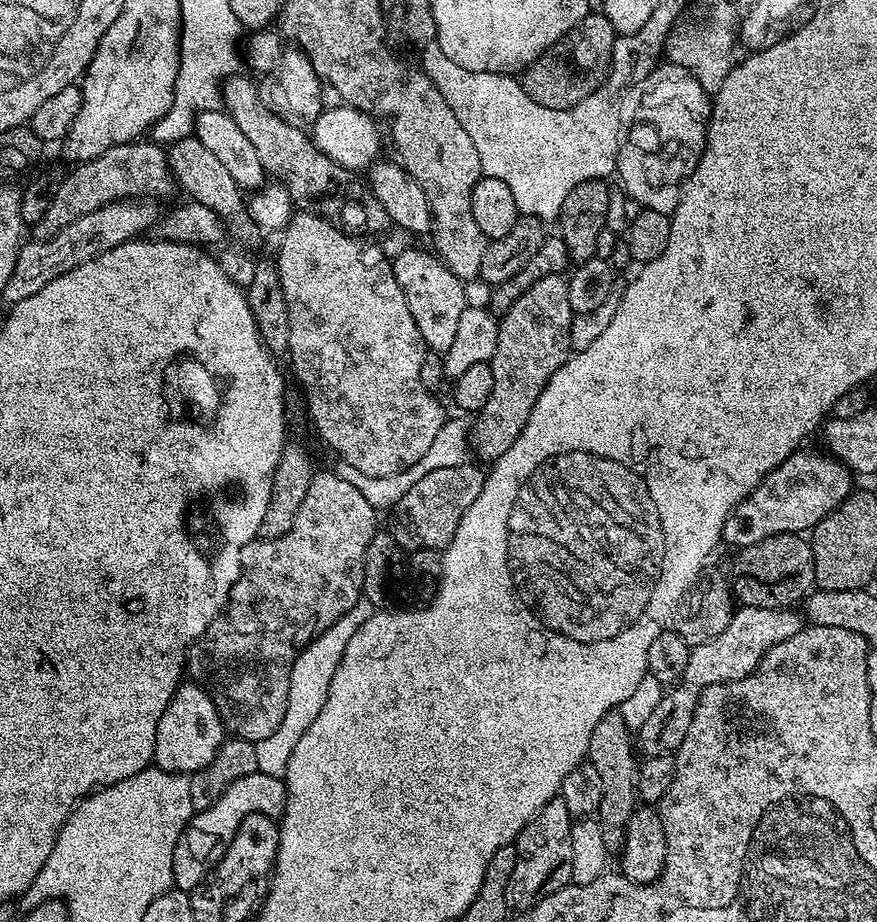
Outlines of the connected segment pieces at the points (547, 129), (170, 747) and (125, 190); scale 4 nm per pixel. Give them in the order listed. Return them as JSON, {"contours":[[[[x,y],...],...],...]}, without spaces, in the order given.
{"contours":[[[[438,46],[427,48],[422,53],[423,60],[423,72],[434,82],[442,98],[446,98],[466,134],[470,134],[481,165],[496,164],[494,175],[510,186],[517,213],[545,222],[555,221],[562,210],[562,202],[566,202],[566,194],[570,194],[578,182],[608,178],[615,173],[620,140],[616,135],[616,96],[620,96],[620,88],[608,88],[608,96],[595,96],[594,100],[583,100],[572,108],[554,110],[538,106],[515,75],[466,70],[458,66],[458,62],[450,62]]],[[[184,682],[177,688],[158,722],[154,760],[167,772],[198,772],[212,761],[225,739],[226,733],[220,722],[220,715],[207,692],[194,682]]],[[[144,142],[116,144],[98,158],[77,163],[73,167],[76,169],[57,183],[46,213],[47,223],[52,223],[52,226],[69,224],[82,214],[98,210],[115,200],[170,195],[174,189],[174,177],[167,151],[155,142],[140,143]]]]}

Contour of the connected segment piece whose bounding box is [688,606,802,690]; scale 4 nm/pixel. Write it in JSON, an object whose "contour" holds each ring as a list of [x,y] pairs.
{"contour":[[[747,606],[741,607],[738,614],[733,615],[730,626],[726,626],[726,630],[718,634],[718,638],[710,638],[706,642],[696,644],[689,651],[688,660],[691,664],[696,664],[696,674],[704,674],[708,678],[704,682],[695,680],[691,687],[699,690],[715,684],[725,684],[751,672],[756,666],[756,661],[769,648],[800,632],[802,616],[799,611],[796,612],[779,612],[776,606],[755,610]]]}

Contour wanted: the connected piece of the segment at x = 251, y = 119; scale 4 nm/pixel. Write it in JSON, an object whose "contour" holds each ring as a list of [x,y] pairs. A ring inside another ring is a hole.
{"contour":[[[233,74],[223,81],[222,104],[239,130],[254,144],[257,158],[267,173],[272,172],[288,189],[289,196],[300,206],[312,206],[315,200],[324,200],[337,192],[344,196],[336,204],[336,216],[339,227],[349,234],[356,234],[364,228],[380,228],[386,224],[384,206],[378,200],[369,185],[362,179],[352,180],[348,184],[349,169],[341,167],[321,152],[312,143],[309,133],[303,127],[288,124],[275,112],[266,110],[265,101],[256,93],[246,77]],[[265,108],[265,112],[264,112]],[[340,219],[340,220],[339,220]]]}

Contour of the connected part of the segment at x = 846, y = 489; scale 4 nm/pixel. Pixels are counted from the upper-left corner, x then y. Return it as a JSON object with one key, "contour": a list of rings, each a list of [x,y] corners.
{"contour":[[[804,451],[793,452],[786,462],[762,478],[762,482],[748,497],[730,510],[722,537],[725,545],[733,544],[733,549],[739,550],[774,534],[811,533],[816,524],[822,522],[822,518],[831,514],[854,491],[854,476],[847,464],[831,454],[819,456],[816,452]]]}

